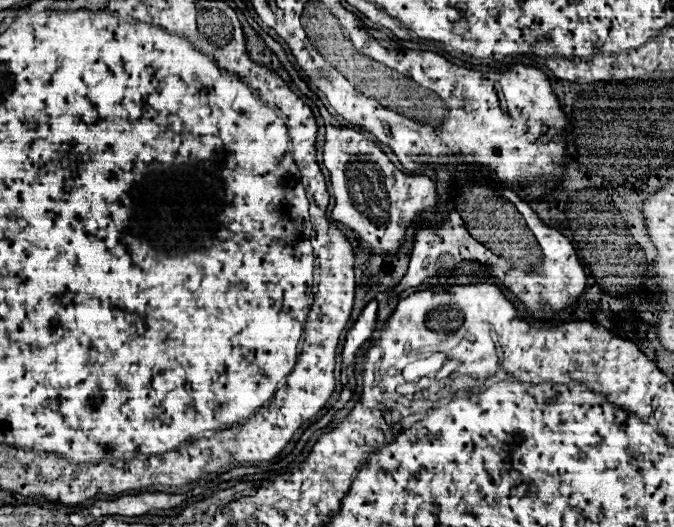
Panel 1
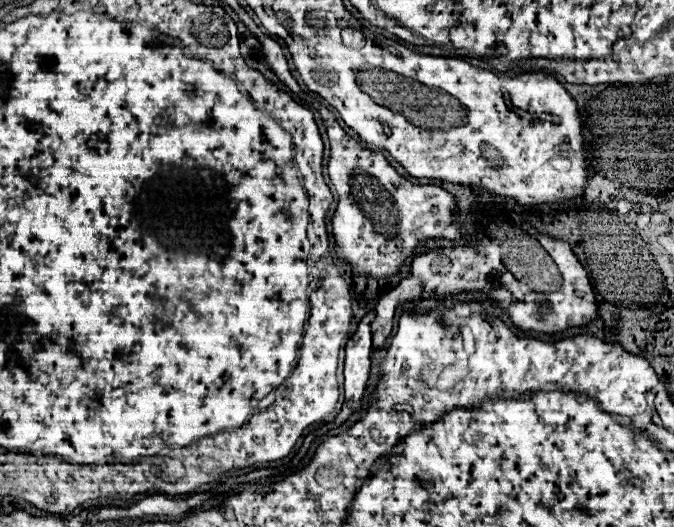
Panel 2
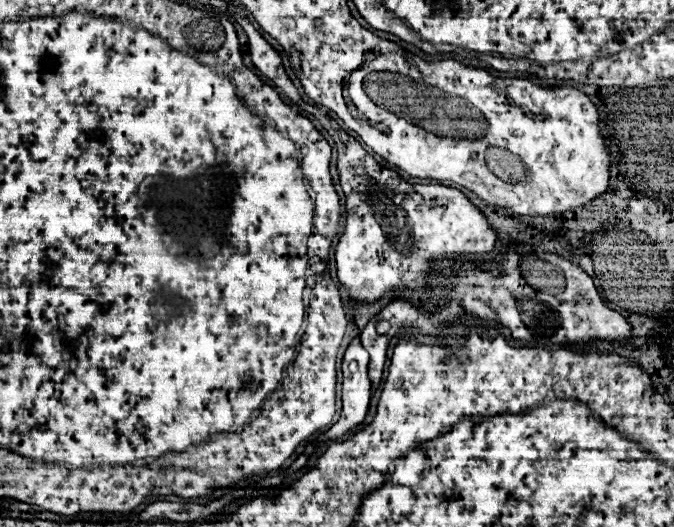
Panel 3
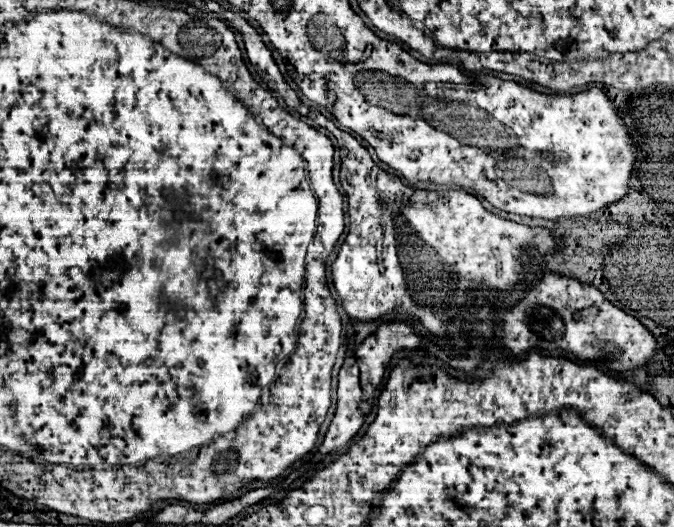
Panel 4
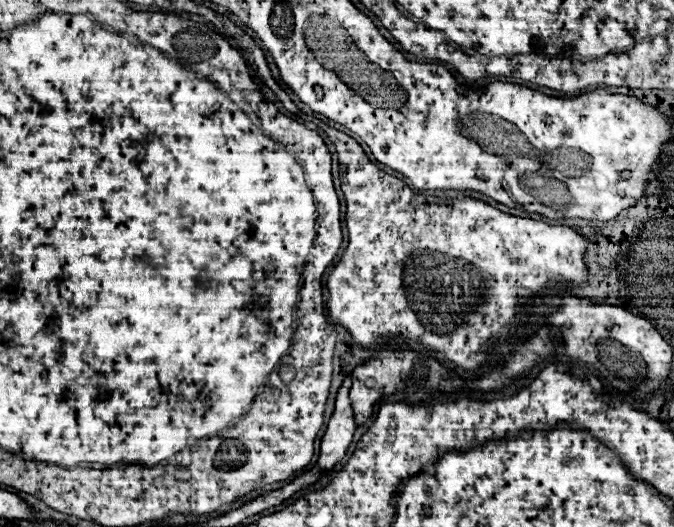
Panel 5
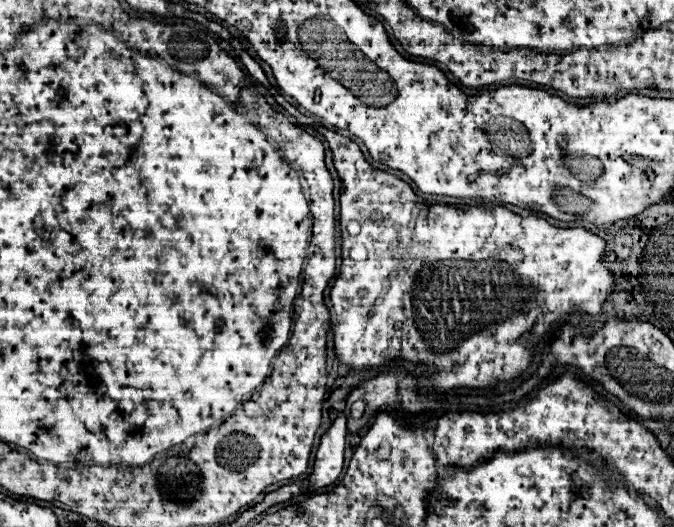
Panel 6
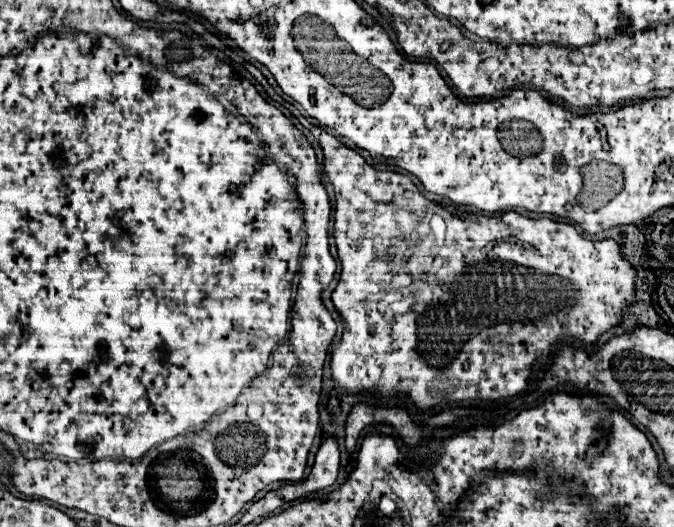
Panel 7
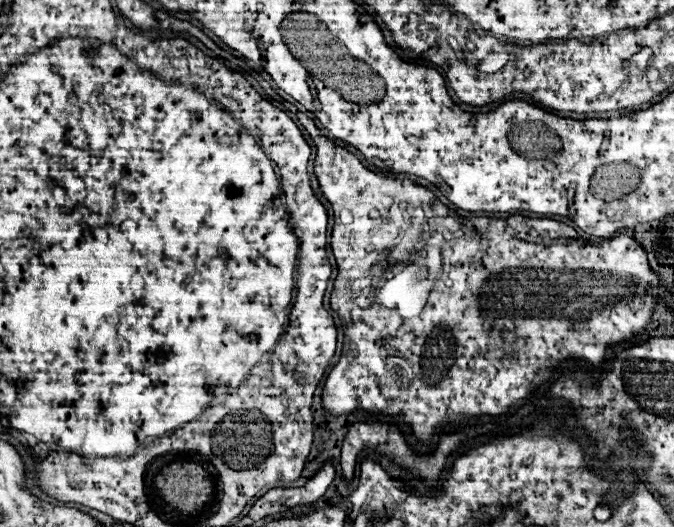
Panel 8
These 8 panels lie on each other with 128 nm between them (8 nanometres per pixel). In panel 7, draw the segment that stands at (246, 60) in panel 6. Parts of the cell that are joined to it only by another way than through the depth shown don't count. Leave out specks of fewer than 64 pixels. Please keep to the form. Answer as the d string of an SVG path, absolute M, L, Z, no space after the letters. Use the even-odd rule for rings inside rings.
M244 61L244 67L263 86L271 99L287 108L320 142L322 152L324 152L324 172L326 172L328 180L334 186L334 192L336 192L334 238L336 238L336 248L338 248L338 258L340 258L340 264L342 264L342 272L340 272L338 286L332 292L332 302L334 302L336 310L340 312L340 316L344 320L344 332L342 332L342 342L332 352L330 370L332 370L332 380L336 384L336 390L340 394L368 392L368 394L374 394L376 398L384 398L384 400L392 398L396 394L398 396L404 394L404 396L412 398L412 402L416 404L418 412L424 412L424 410L428 410L428 408L432 408L436 404L442 404L442 402L456 402L456 400L474 398L474 396L490 400L490 402L502 400L502 398L508 398L508 396L516 396L516 394L526 390L526 382L529 382L528 378L532 374L532 366L536 364L536 360L540 356L548 356L550 350L556 350L554 346L558 346L558 342L566 342L562 338L566 338L566 336L570 336L574 332L574 326L570 324L570 316L576 316L576 338L584 340L588 344L596 344L602 334L606 334L608 330L612 330L612 328L616 328L620 324L622 312L636 302L636 288L634 288L636 268L622 256L622 246L616 244L614 240L610 240L610 238L608 240L586 240L570 224L555 222L548 218L526 218L526 216L520 216L516 212L506 212L506 214L502 214L498 218L466 214L464 220L460 220L458 216L452 216L450 212L440 208L436 202L426 200L420 194L418 186L410 178L406 178L402 174L394 174L394 172L374 170L372 166L368 166L366 160L360 154L356 154L350 148L346 148L340 140L336 140L334 136L326 134L321 127L309 123L291 103L276 95L275 90L268 83L265 76L255 66ZM434 214L442 216L444 222L446 222L446 234L442 238L436 237L430 230L430 218ZM436 392L442 394L442 398L446 398L446 400L428 400L428 394L436 394Z

